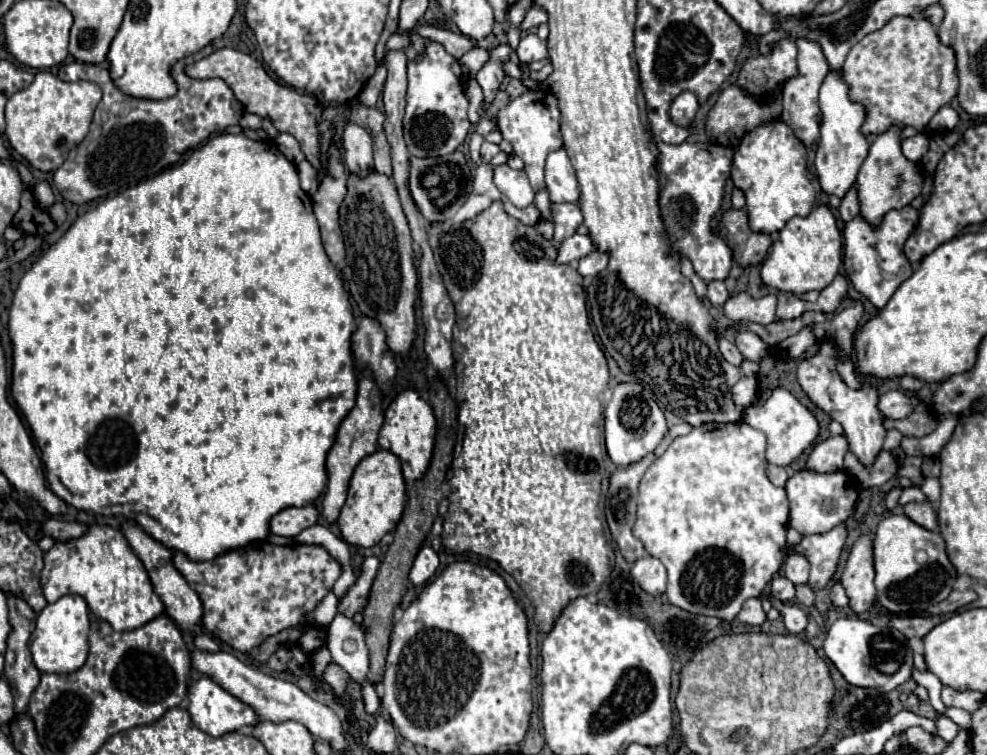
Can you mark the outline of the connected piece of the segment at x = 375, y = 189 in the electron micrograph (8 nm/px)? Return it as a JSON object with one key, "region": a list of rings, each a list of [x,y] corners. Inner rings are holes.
{"region":[[[372,172],[368,178],[350,174],[348,194],[340,206],[340,226],[346,238],[344,280],[360,312],[378,320],[386,332],[388,348],[406,358],[416,338],[414,302],[418,288],[418,272],[414,266],[414,250],[410,228],[398,200],[398,192],[388,176]]]}

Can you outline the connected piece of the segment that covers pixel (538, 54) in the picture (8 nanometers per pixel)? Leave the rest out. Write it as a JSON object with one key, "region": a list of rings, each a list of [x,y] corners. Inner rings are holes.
{"region":[[[524,34],[518,48],[516,48],[516,54],[520,58],[520,62],[534,62],[534,60],[542,60],[546,58],[546,42],[542,42],[536,34]]]}

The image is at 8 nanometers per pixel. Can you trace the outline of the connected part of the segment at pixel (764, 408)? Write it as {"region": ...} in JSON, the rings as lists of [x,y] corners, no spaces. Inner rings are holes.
{"region":[[[782,386],[774,388],[766,402],[746,406],[744,412],[742,412],[742,422],[746,422],[748,426],[752,426],[752,428],[766,434],[766,438],[768,438],[766,458],[768,458],[770,464],[776,464],[776,466],[788,466],[792,460],[796,460],[814,442],[814,438],[818,434],[818,422],[812,416],[812,412],[806,410]]]}

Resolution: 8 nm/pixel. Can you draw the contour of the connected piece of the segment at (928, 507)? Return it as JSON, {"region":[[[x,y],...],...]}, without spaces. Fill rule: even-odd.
{"region":[[[924,500],[924,502],[910,502],[904,506],[904,514],[914,520],[916,524],[924,526],[926,530],[936,530],[936,512],[934,512],[934,506],[930,500]]]}

